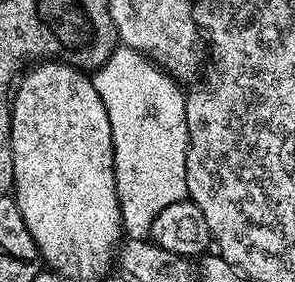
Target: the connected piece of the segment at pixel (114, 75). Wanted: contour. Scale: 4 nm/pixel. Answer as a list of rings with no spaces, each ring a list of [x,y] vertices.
[[[116,46],[115,52],[94,72],[93,82],[105,109],[109,113],[113,141],[113,169],[123,229],[127,239],[147,239],[151,222],[161,209],[188,198],[187,193],[187,97],[182,87],[152,59],[132,47]]]

